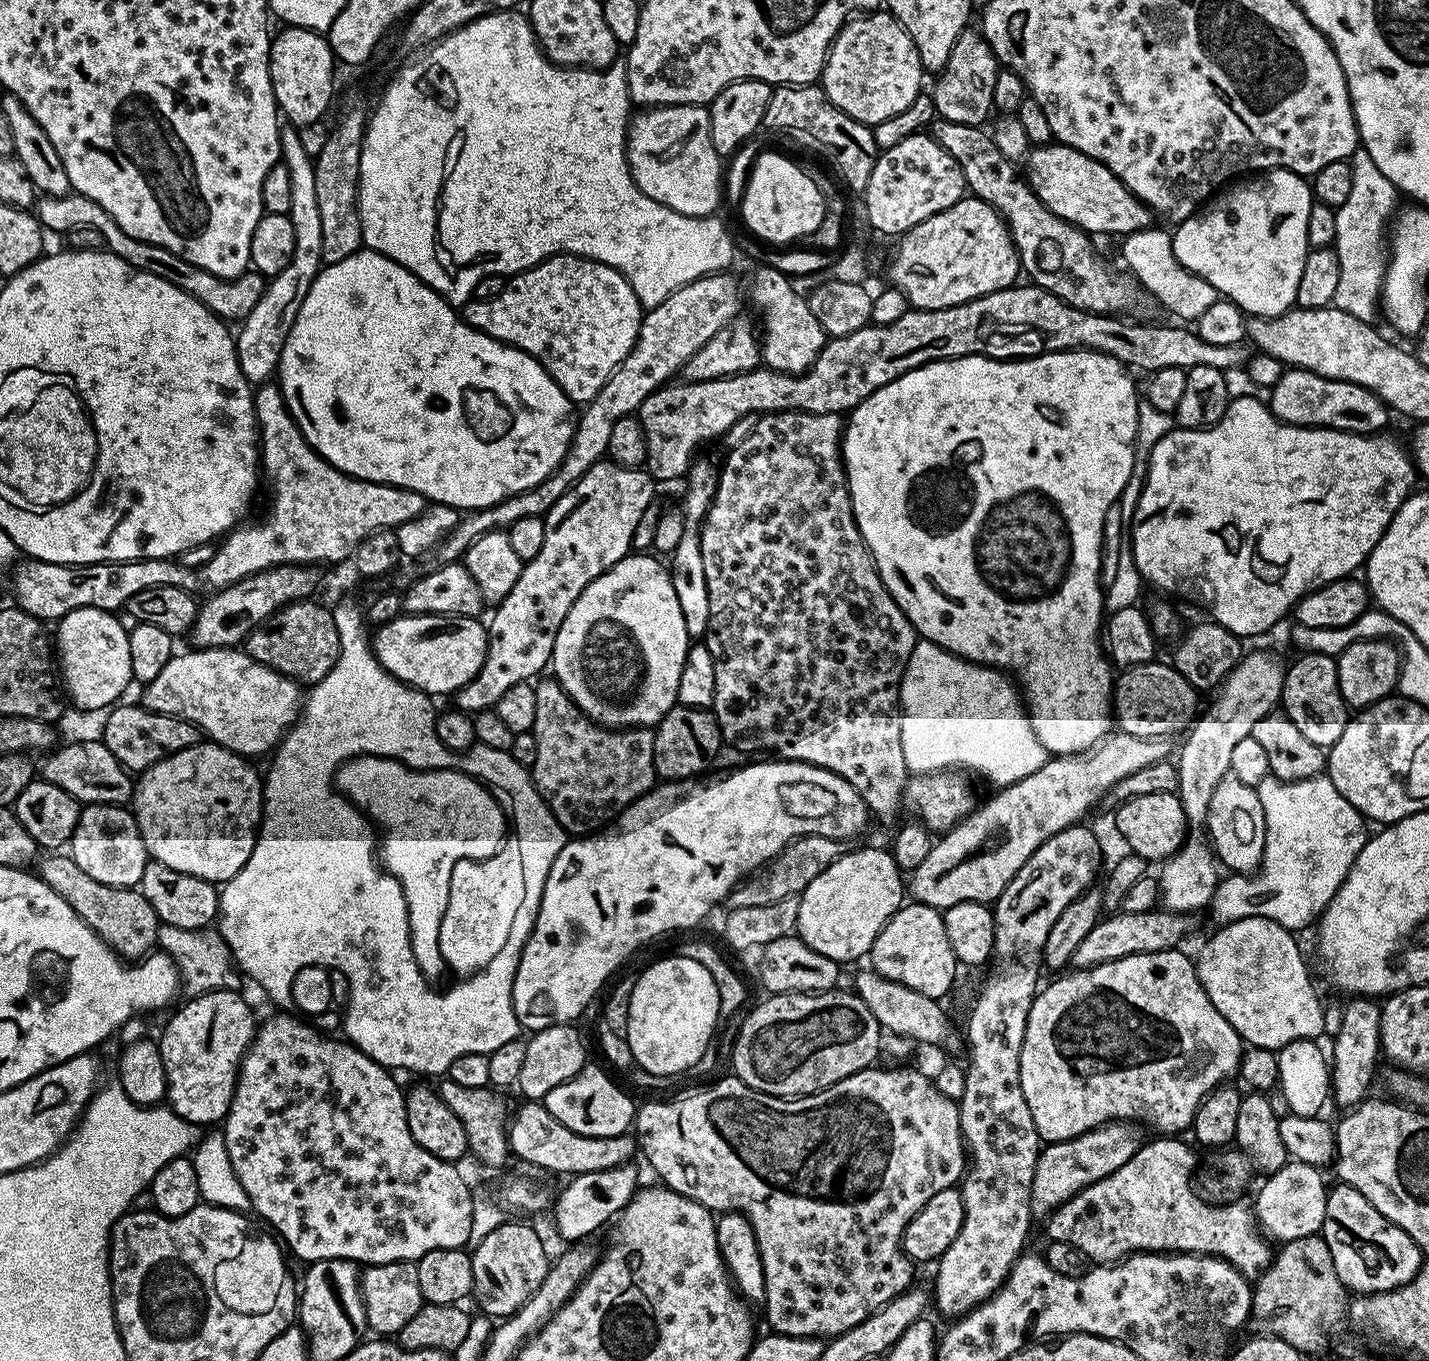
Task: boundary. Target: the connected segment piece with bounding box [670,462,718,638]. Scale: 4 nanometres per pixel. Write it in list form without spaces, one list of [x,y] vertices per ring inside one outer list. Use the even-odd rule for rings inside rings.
[[[693,463],[686,473],[688,489],[684,492],[684,533],[682,542],[670,553],[670,571],[674,582],[674,594],[678,594],[678,607],[682,609],[682,622],[686,622],[686,630],[689,637],[704,638],[708,635],[708,623],[710,622],[710,593],[706,591],[706,569],[702,567],[702,546],[700,545],[700,530],[704,520],[708,517],[708,511],[712,505],[712,499],[716,493],[718,483],[717,465]]]

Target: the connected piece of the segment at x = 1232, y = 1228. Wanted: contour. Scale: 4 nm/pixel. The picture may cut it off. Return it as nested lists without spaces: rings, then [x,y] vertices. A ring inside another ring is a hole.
[[[1152,1138],[1149,1142],[1141,1143],[1140,1149],[1134,1154],[1134,1158],[1130,1158],[1130,1162],[1126,1162],[1126,1166],[1122,1166],[1118,1170],[1114,1170],[1114,1174],[1110,1174],[1106,1178],[1102,1178],[1098,1182],[1094,1182],[1090,1186],[1086,1186],[1074,1198],[1070,1198],[1067,1202],[1060,1205],[1055,1212],[1047,1217],[1048,1236],[1052,1240],[1057,1240],[1060,1244],[1069,1244],[1072,1248],[1077,1248],[1084,1256],[1089,1256],[1092,1262],[1100,1266],[1107,1266],[1113,1262],[1119,1262],[1126,1256],[1133,1255],[1137,1252],[1162,1252],[1165,1254],[1175,1254],[1178,1252],[1192,1252],[1195,1256],[1218,1256],[1220,1259],[1230,1262],[1236,1269],[1249,1278],[1259,1278],[1263,1274],[1268,1265],[1273,1263],[1272,1256],[1273,1245],[1266,1239],[1265,1233],[1258,1230],[1256,1213],[1251,1207],[1248,1208],[1241,1202],[1229,1202],[1226,1204],[1212,1204],[1209,1200],[1205,1200],[1200,1195],[1197,1185],[1194,1183],[1194,1177],[1198,1171],[1198,1155],[1197,1149],[1191,1143],[1183,1144],[1180,1138]]]

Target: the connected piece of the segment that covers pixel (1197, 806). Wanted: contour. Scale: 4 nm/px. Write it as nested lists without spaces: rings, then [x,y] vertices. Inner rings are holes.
[[[1268,652],[1241,655],[1239,664],[1229,672],[1227,680],[1219,689],[1220,697],[1183,737],[1185,740],[1180,748],[1180,760],[1177,759],[1175,765],[1180,779],[1178,795],[1189,825],[1203,825],[1207,821],[1210,798],[1214,798],[1214,786],[1218,786],[1224,775],[1232,771],[1230,757],[1234,755],[1234,746],[1238,746],[1242,738],[1252,735],[1254,725],[1259,720],[1277,711],[1285,671],[1285,661],[1280,661]]]

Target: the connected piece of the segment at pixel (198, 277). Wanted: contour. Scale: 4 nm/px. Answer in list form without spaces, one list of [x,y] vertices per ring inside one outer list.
[[[79,194],[41,195],[34,205],[34,215],[39,220],[41,228],[49,233],[67,234],[70,230],[79,228],[98,230],[98,234],[102,234],[107,251],[113,252],[115,256],[125,260],[137,272],[154,274],[154,278],[166,278],[166,282],[178,286],[178,290],[186,290],[186,294],[198,298],[215,316],[225,322],[244,321],[250,314],[250,310],[254,310],[254,306],[258,306],[258,300],[264,293],[266,280],[259,272],[249,270],[236,276],[233,280],[222,280],[220,277],[186,262],[186,258],[174,254],[162,246],[154,246],[150,242],[142,242],[138,238],[126,234],[126,230],[122,230],[122,226],[118,226],[118,222],[114,222],[114,218],[110,218],[110,214],[106,214],[106,210],[102,210],[102,206],[98,206],[98,202],[85,196]]]

